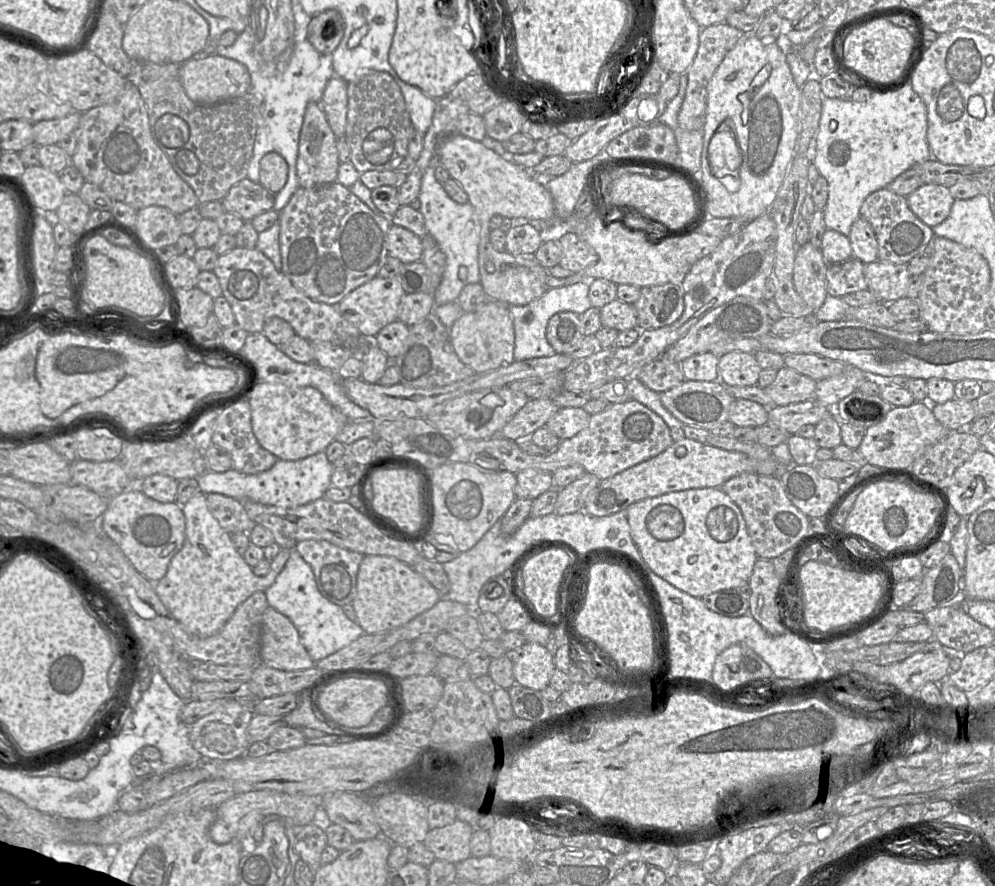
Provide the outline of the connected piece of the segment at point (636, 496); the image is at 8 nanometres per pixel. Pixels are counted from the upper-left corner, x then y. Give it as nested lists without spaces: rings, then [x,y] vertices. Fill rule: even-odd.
[[[685,437],[673,442],[657,456],[601,480],[588,495],[583,511],[595,517],[608,516],[646,498],[687,489],[721,487],[727,480],[741,473],[756,473],[755,461],[746,454],[727,451]],[[678,447],[686,448],[686,455],[682,458],[675,454]]]

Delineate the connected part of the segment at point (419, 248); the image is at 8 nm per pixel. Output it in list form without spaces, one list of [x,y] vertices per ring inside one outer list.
[[[394,224],[388,231],[387,248],[388,255],[399,259],[403,264],[421,261],[423,254],[422,238]]]

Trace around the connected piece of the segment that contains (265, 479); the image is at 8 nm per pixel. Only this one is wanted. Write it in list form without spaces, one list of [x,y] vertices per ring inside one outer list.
[[[323,451],[300,460],[278,460],[269,470],[258,474],[244,474],[234,469],[223,473],[207,470],[197,478],[198,490],[204,494],[219,493],[236,500],[252,500],[263,505],[293,508],[324,497],[331,487],[333,470],[333,464]]]

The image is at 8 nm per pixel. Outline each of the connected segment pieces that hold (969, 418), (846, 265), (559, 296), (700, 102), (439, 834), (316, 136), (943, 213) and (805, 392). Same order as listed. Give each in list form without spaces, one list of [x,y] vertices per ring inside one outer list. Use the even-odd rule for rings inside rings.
[[[953,398],[931,406],[937,420],[948,430],[966,429],[976,418],[976,411],[971,401]]]
[[[855,257],[842,263],[827,265],[826,291],[833,297],[843,297],[847,294],[867,290],[868,285],[864,275],[865,264]]]
[[[578,282],[557,288],[549,288],[538,299],[524,306],[509,306],[509,311],[513,319],[515,331],[514,360],[522,361],[531,358],[549,357],[556,354],[553,347],[546,339],[546,328],[549,319],[559,312],[585,313],[592,307],[589,299],[589,283]]]
[[[725,22],[702,28],[696,56],[686,72],[686,94],[678,113],[678,125],[688,131],[701,130],[706,120],[707,85],[721,64],[725,55],[736,45],[745,33]]]
[[[456,819],[453,823],[430,829],[423,841],[435,859],[458,864],[469,858],[474,827]]]
[[[311,102],[307,105],[300,131],[296,163],[299,187],[313,188],[337,181],[339,165],[337,137],[331,129],[321,105]]]
[[[923,184],[907,196],[912,212],[931,228],[948,218],[954,201],[949,187],[940,184]]]
[[[783,366],[775,380],[764,390],[774,406],[803,402],[814,397],[817,382],[796,370]]]

